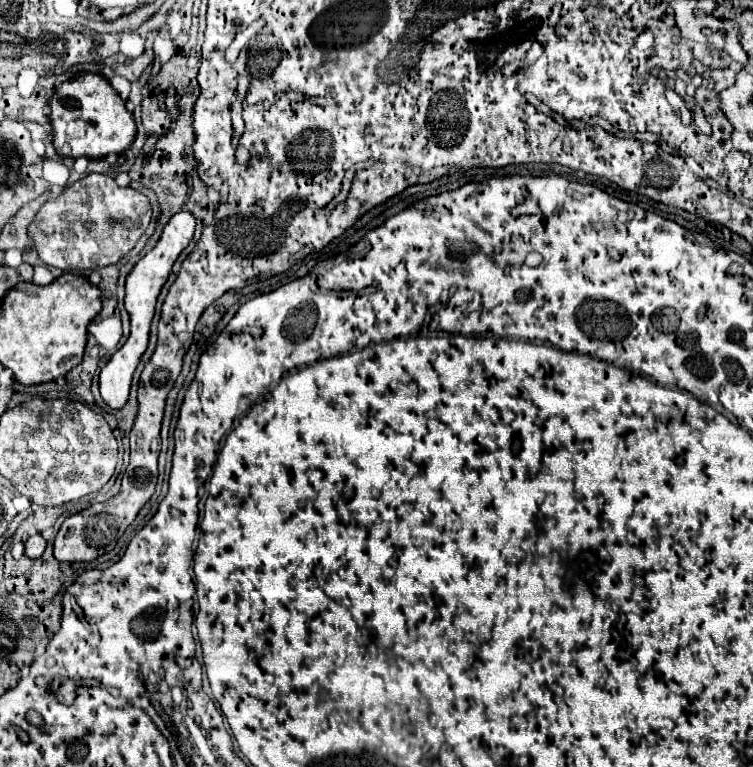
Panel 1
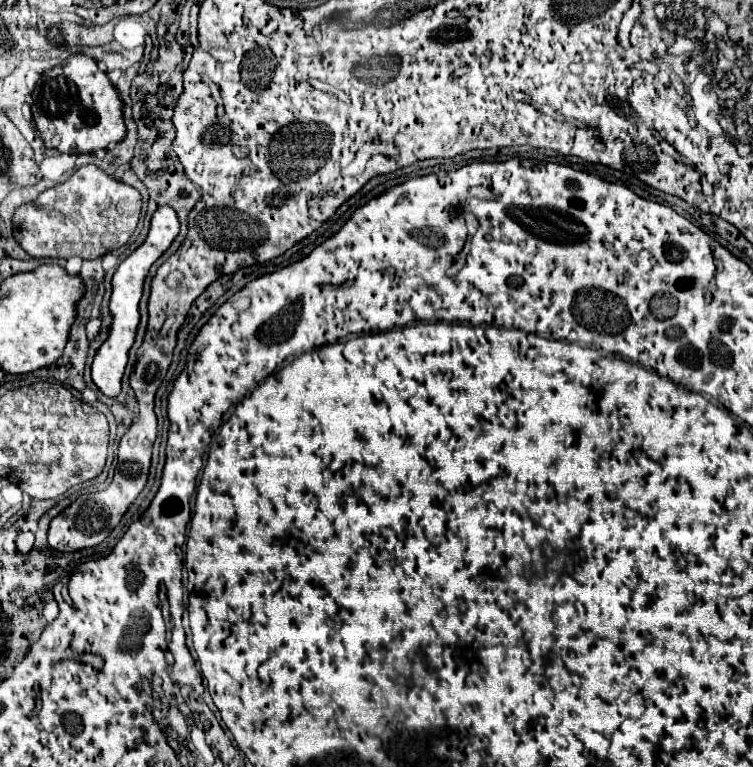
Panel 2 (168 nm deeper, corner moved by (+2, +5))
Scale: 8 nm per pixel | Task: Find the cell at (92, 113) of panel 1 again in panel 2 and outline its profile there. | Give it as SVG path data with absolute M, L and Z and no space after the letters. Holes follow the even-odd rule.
M74 53L62 65L44 71L30 97L32 121L44 145L60 153L92 153L94 149L106 149L122 141L126 135L122 101L114 85L106 73L98 69L96 61L82 53Z

